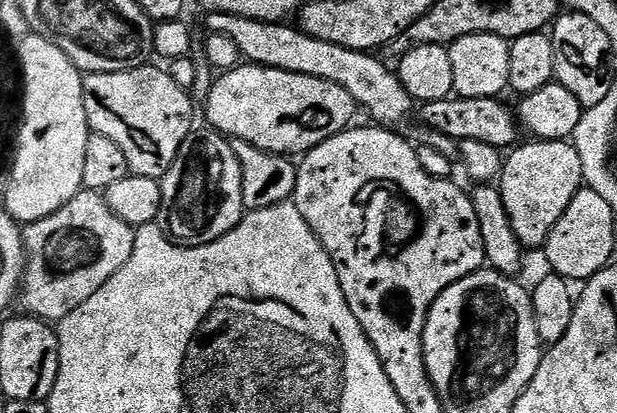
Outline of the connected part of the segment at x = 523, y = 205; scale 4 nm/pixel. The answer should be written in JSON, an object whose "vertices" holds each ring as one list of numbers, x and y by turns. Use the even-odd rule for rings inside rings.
{"vertices":[[539,139,530,143,534,144,519,143,505,157,500,177,502,197,512,218,512,230,516,230,516,238,526,250,541,249,545,245,556,222,564,218,568,202,572,202,584,186,580,154,576,154,573,143]]}

